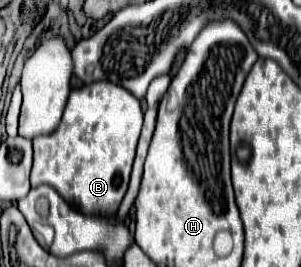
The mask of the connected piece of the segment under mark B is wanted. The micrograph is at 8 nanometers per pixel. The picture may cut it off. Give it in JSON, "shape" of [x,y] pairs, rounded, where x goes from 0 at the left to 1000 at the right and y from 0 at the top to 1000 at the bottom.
{"shape":[[[319,303],[239,333],[193,483],[113,521],[106,700],[140,685],[179,700],[226,768],[279,805],[379,805],[425,708],[465,483],[465,378],[412,326],[365,303]]]}

